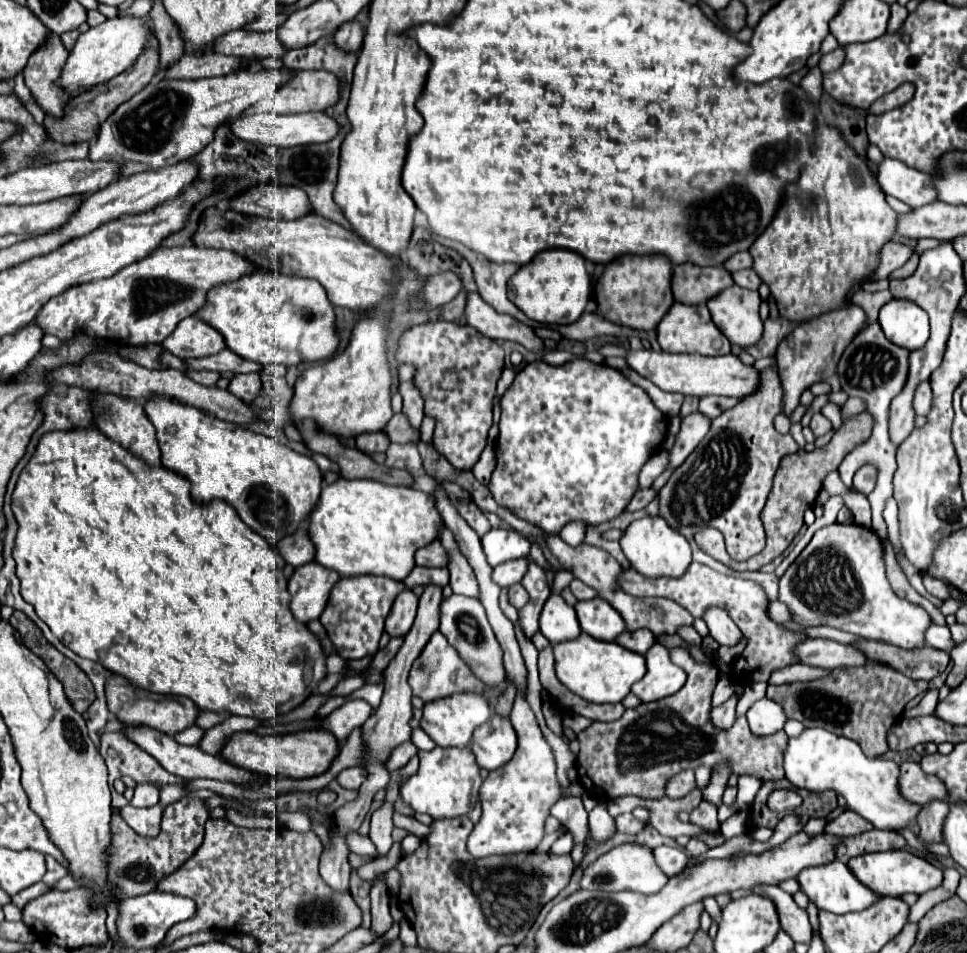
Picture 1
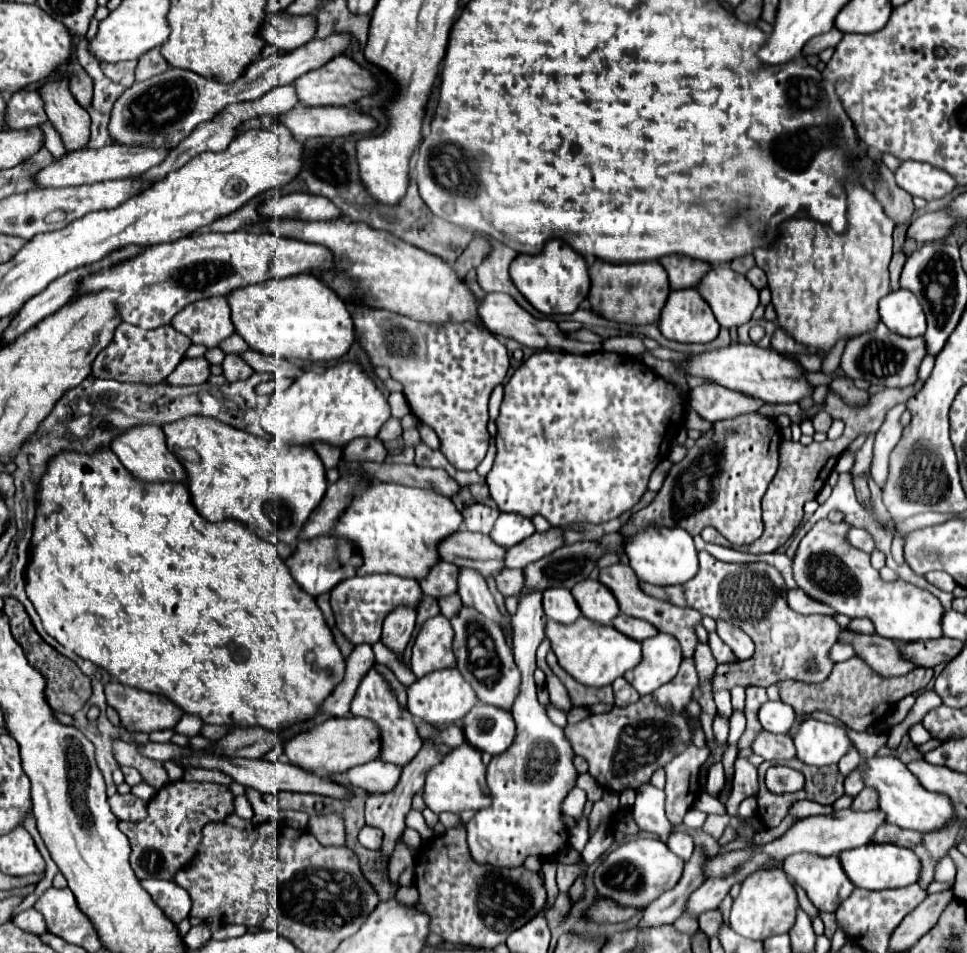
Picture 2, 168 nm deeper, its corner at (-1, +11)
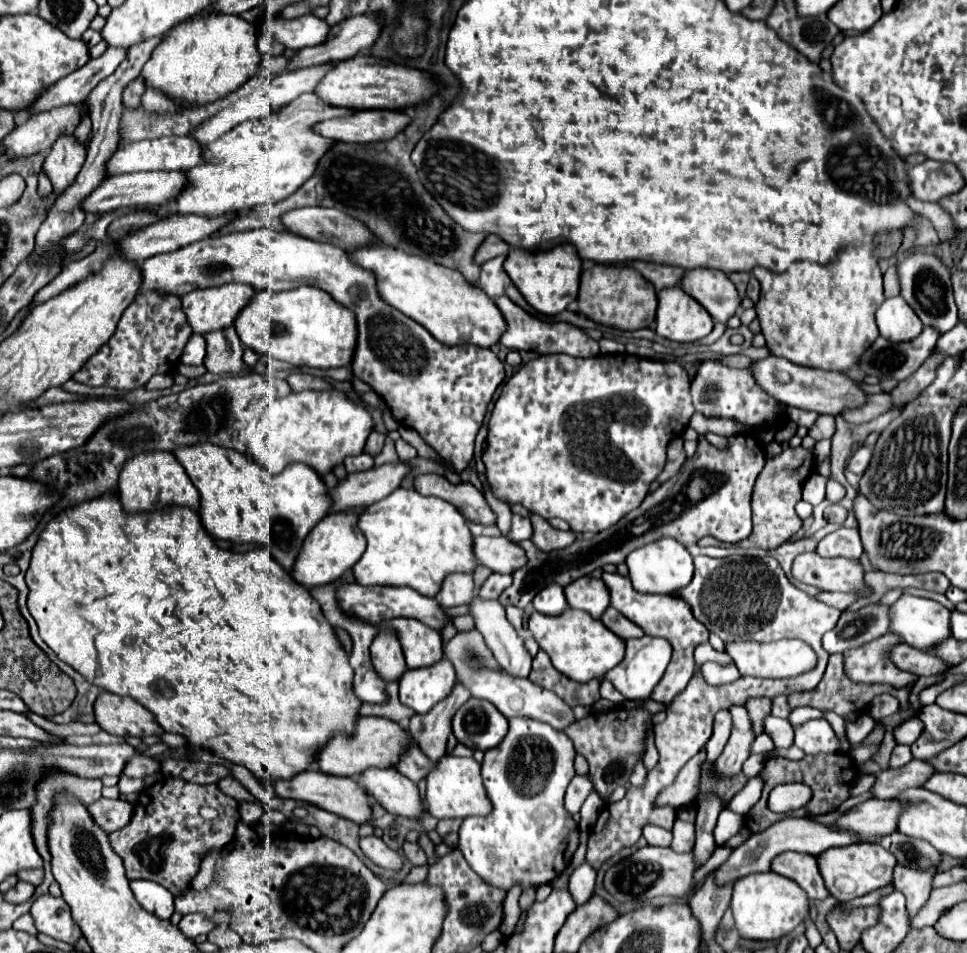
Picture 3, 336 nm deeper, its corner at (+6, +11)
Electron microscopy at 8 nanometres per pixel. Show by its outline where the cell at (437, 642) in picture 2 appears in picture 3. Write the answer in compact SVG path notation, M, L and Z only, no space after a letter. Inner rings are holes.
M392 619L388 623L382 623L382 627L384 625L392 625L398 631L408 669L430 667L444 657L444 651L442 651L444 641L440 631L424 625L422 621Z

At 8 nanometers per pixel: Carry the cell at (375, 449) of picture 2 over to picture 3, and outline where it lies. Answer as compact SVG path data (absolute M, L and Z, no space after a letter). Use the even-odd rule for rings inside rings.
M368 453L350 455L350 457L344 459L344 465L346 465L346 471L348 471L348 473L354 473L354 471L366 471L366 469L372 469L372 467L374 467L374 457L368 455Z

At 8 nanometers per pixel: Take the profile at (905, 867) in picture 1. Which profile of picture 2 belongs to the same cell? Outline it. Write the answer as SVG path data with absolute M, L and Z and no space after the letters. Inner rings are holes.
M867 843L863 847L843 851L839 853L841 867L849 881L855 887L879 891L879 889L895 889L895 887L907 887L917 881L919 877L919 859L911 849L895 847L895 845L879 845L879 843Z

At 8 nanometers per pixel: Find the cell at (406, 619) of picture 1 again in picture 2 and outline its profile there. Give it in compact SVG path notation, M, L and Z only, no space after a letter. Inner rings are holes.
M401 607L395 609L385 617L383 623L383 635L381 641L385 647L389 647L395 655L401 655L411 641L415 629L415 609L411 607Z

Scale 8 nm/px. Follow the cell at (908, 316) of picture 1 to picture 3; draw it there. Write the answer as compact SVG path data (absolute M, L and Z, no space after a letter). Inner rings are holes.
M898 295L886 299L876 311L876 325L880 335L892 343L910 341L922 331L922 323L912 311L912 307Z

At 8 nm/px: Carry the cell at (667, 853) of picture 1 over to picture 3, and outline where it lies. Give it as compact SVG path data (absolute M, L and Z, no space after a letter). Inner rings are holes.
M676 819L674 823L674 829L672 829L672 849L676 853L690 853L692 847L694 847L694 823L686 823L686 821L680 821Z

